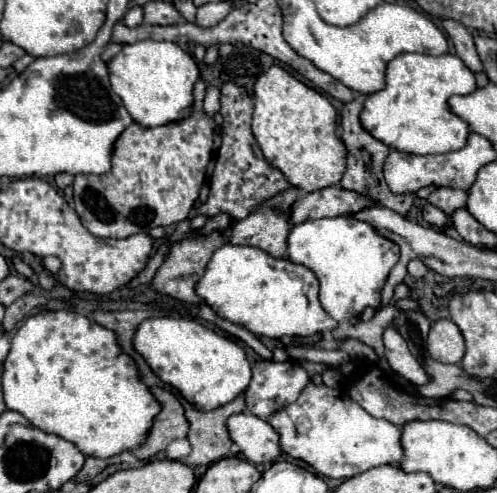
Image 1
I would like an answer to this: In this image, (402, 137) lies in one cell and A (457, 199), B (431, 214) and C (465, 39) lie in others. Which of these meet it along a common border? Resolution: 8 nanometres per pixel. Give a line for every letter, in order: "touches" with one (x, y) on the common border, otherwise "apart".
A: apart
B: apart
C: touches (463, 61)

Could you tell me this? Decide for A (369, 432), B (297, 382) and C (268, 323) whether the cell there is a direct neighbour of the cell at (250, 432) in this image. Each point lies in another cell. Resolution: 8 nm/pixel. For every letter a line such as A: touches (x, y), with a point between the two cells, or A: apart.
A: touches (278, 435)
B: touches (257, 415)
C: apart

